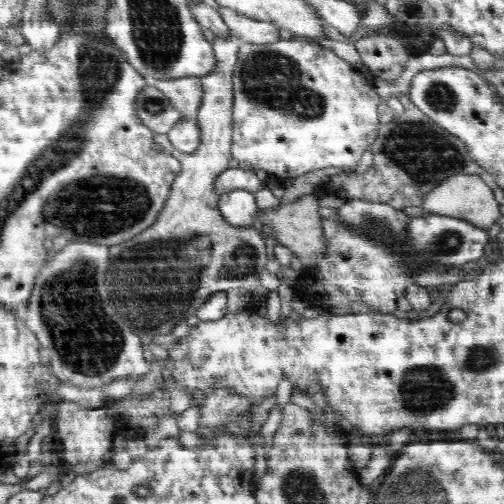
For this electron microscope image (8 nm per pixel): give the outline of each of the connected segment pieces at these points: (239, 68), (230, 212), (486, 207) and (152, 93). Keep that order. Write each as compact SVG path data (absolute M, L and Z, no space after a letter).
M295 36L291 40L278 40L270 44L249 44L244 43L240 46L239 56L236 66L233 70L233 113L232 113L232 160L235 165L244 165L247 168L266 170L270 178L278 181L281 178L296 178L306 174L311 170L334 167L337 172L348 173L356 168L362 155L366 152L369 144L366 140L368 132L378 130L380 121L378 119L378 106L380 106L380 97L371 79L363 78L359 70L352 64L336 56L328 48L324 48L319 42L312 39L307 42L300 40Z
M244 189L220 194L217 205L224 220L232 226L252 226L257 217L255 196Z
M476 174L448 175L448 178L437 184L436 188L424 197L421 204L425 213L464 219L484 230L487 228L496 230L496 220L501 215L499 206L500 204L494 199L492 188Z
M149 83L136 98L136 115L144 125L158 134L167 132L183 118L153 83Z

